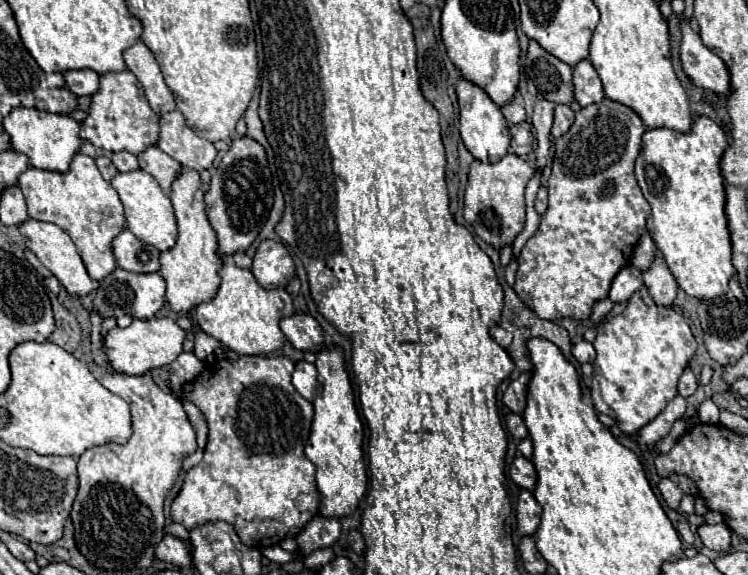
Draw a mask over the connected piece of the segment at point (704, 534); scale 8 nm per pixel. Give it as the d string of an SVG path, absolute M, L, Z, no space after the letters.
M700 526L698 534L700 534L706 548L718 550L718 552L728 552L730 550L732 532L724 530L724 526Z

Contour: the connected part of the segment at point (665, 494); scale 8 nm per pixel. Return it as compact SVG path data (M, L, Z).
M660 482L658 484L658 490L660 490L664 502L668 504L668 508L676 510L678 504L680 504L680 500L682 500L682 496L684 496L682 490L680 490L680 486L674 484L674 482Z

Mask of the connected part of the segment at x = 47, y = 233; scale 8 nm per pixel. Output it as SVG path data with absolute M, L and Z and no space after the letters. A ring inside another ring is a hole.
M26 220L18 226L18 230L26 242L26 248L30 248L38 256L38 260L58 278L58 282L62 284L62 288L66 288L70 298L82 298L96 288L96 282L88 276L88 272L82 264L82 258L76 252L74 242L70 240L70 236L62 228L58 228L56 224L50 224L50 222Z

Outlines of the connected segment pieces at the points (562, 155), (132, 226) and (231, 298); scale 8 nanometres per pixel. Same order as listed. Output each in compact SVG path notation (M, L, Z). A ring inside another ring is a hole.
M604 98L600 104L590 104L584 110L576 112L576 120L570 126L570 130L556 140L556 152L554 152L554 166L552 166L552 174L548 178L548 210L540 220L538 230L528 238L528 242L522 248L522 254L518 258L518 272L516 272L516 284L514 284L514 292L518 294L518 298L536 314L542 316L544 320L562 320L562 318L574 318L574 320L586 320L592 314L592 306L608 296L610 284L614 280L614 276L626 266L630 264L630 258L634 254L634 248L638 244L638 240L646 234L646 220L650 218L650 204L646 202L646 198L640 192L640 186L636 182L634 176L634 162L638 158L638 152L642 150L642 132L646 132L646 126L642 124L640 116L630 110L628 106L622 106L618 102L612 102L608 98Z
M134 170L128 174L116 174L112 186L126 212L126 228L144 244L158 248L160 252L170 250L176 244L176 216L170 198L162 192L158 182L144 170Z
M224 264L220 268L220 288L212 302L196 306L194 322L220 344L230 348L240 356L254 354L270 354L284 346L284 334L278 322L286 316L294 314L292 300L284 288L264 290L250 270L242 270L234 264Z

